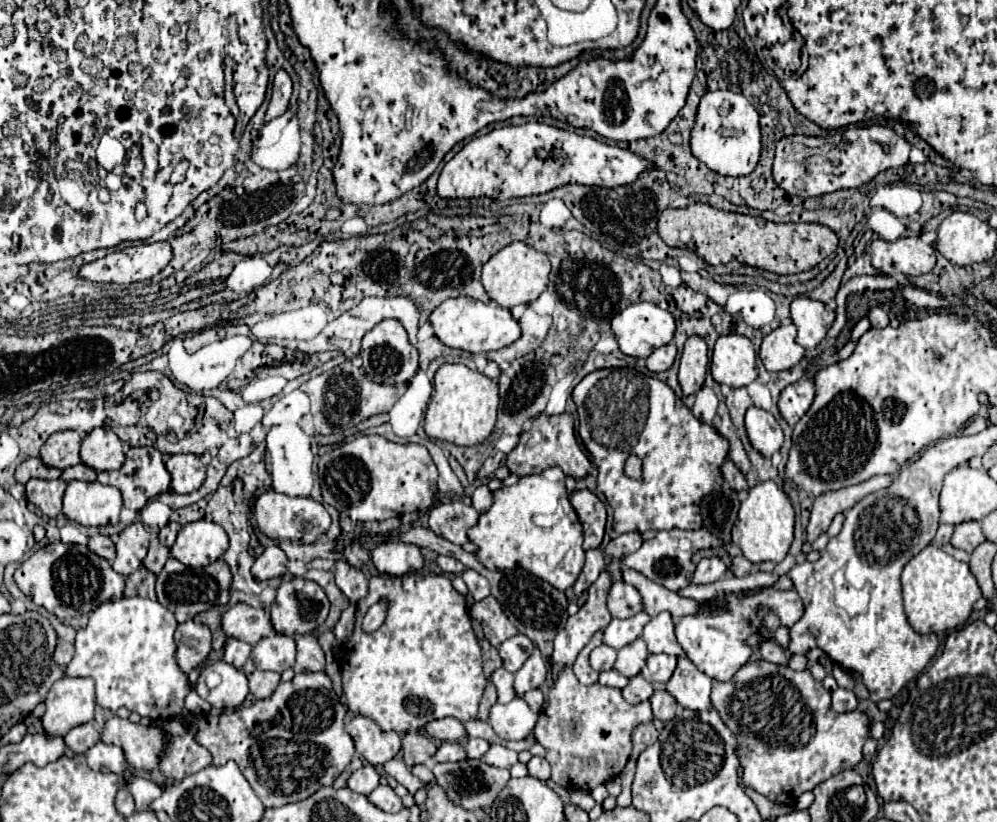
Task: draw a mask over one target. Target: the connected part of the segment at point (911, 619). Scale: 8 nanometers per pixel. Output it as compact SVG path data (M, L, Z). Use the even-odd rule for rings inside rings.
M928 544L920 554L916 554L904 566L902 594L904 594L904 610L908 616L908 624L918 634L930 634L930 632L946 632L950 628L962 626L968 620L974 602L980 598L980 588L968 564L946 554L936 544Z

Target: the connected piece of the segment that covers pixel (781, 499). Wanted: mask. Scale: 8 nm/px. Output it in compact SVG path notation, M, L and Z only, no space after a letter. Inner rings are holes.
M768 480L768 482L758 482L744 496L738 518L732 528L731 538L752 564L760 564L764 560L778 564L788 554L788 548L792 544L792 532L794 532L792 502L776 482Z

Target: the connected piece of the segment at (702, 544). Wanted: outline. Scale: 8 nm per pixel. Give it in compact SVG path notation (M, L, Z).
M700 528L700 530L662 530L656 534L656 538L646 540L640 550L624 556L622 566L642 570L642 574L646 578L666 586L668 590L680 590L692 582L692 572L696 568L694 562L692 562L692 566L686 566L688 556L694 556L694 552L698 552L702 548L718 548L718 546L720 546L720 540L704 528Z

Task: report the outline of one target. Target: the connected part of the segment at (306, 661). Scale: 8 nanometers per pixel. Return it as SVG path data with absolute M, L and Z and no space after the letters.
M302 634L296 636L296 664L294 664L294 672L318 672L324 670L326 662L324 662L324 652L316 640L316 636L312 634Z

